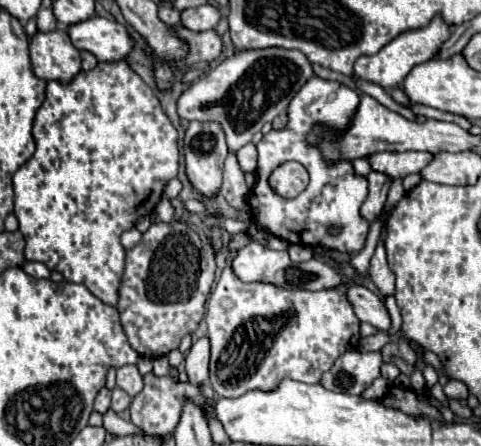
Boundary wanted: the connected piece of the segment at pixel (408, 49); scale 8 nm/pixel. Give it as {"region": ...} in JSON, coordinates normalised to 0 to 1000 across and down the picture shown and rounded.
{"region":[[[909,36],[888,63],[871,63],[871,67],[846,67],[838,76],[830,76],[821,90],[813,90],[805,103],[796,103],[784,121],[775,126],[751,126],[738,148],[734,148],[734,179],[759,179],[759,184],[775,184],[800,202],[830,193],[842,170],[854,161],[854,152],[863,152],[867,143],[892,139],[904,117],[917,108],[917,99],[933,85],[933,58]]]}

